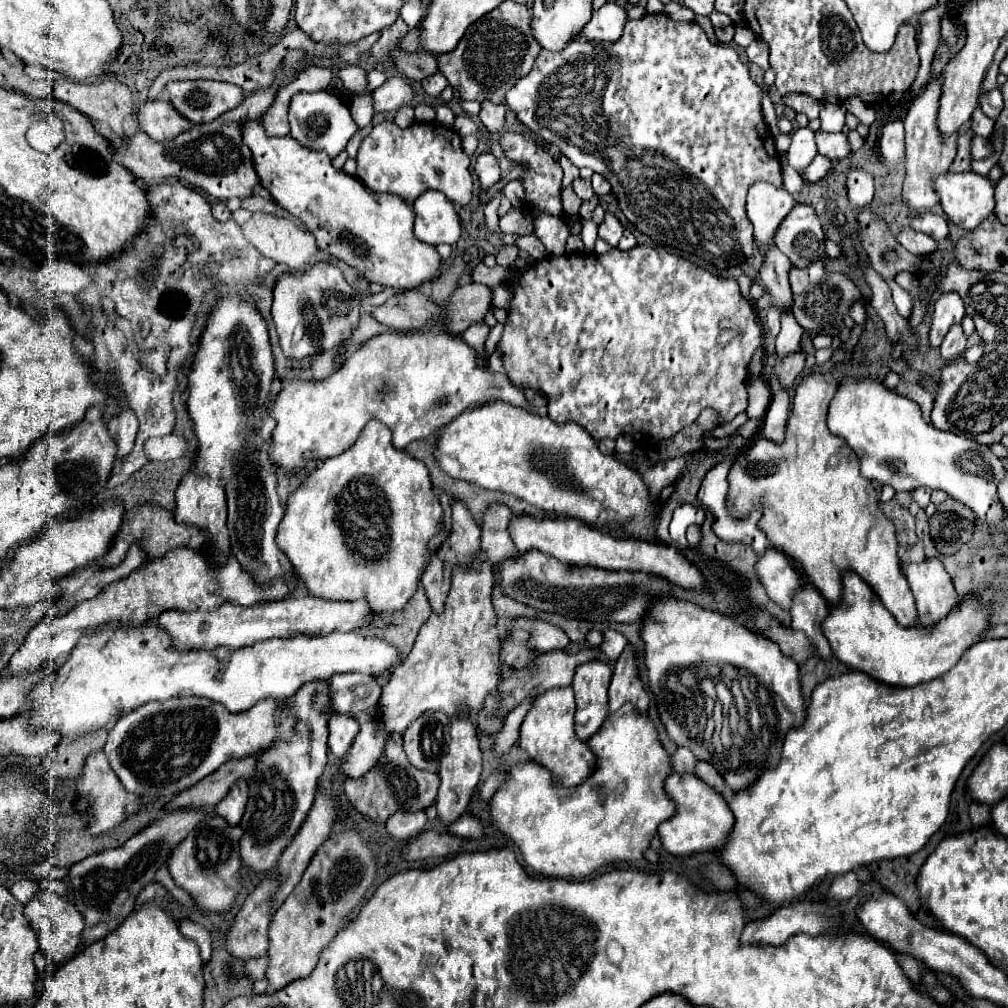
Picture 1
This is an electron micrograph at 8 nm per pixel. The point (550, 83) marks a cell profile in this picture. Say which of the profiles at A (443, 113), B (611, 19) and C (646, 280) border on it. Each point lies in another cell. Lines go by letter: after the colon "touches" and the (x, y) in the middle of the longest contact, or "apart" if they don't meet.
A: apart
B: touches (608, 41)
C: touches (686, 258)

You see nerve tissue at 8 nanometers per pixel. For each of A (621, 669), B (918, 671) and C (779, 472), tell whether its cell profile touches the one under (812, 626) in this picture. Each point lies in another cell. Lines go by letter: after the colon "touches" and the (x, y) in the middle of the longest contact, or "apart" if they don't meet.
A: apart
B: touches (824, 634)
C: touches (817, 589)

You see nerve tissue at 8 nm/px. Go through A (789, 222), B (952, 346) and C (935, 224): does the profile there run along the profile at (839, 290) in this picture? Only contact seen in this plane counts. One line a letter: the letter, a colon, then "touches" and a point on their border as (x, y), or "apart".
A: touches (808, 265)
B: apart
C: apart

